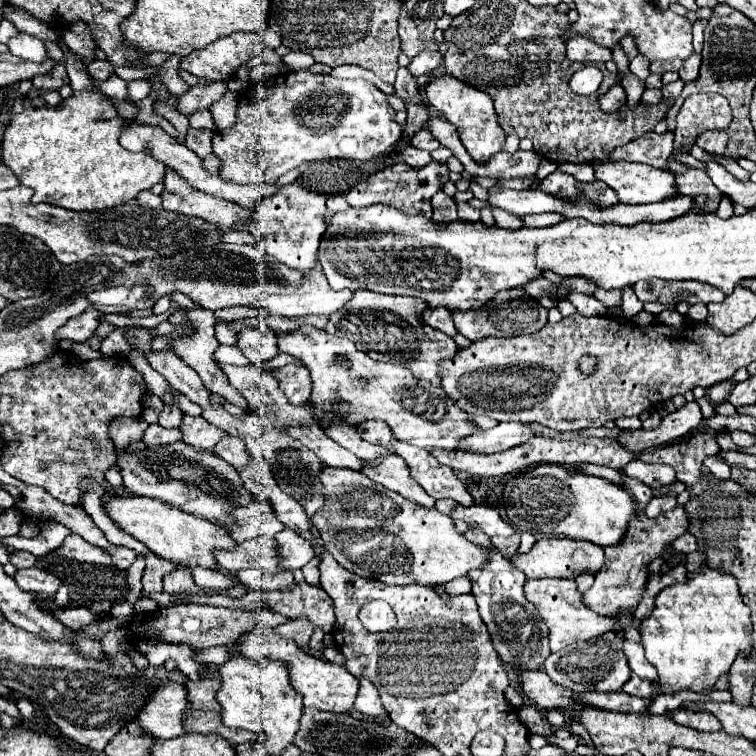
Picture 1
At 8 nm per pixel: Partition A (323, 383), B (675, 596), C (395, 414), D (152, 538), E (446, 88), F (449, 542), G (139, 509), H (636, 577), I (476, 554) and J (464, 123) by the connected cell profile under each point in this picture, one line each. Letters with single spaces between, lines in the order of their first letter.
A C
B
D G
E J
F I
H

